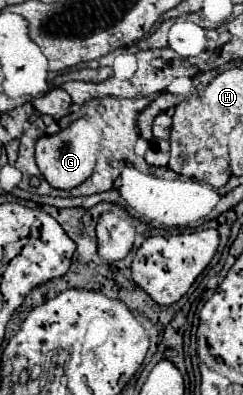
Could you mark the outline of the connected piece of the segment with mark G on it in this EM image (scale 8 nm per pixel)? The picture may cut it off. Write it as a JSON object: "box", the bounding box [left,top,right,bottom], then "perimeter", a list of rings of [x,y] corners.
{"box":[35,117,96,189],"perimeter":[[[82,117],[56,135],[40,137],[35,145],[35,160],[44,179],[56,189],[72,189],[84,183],[92,175],[96,163],[96,141],[88,139],[88,119]]]}

